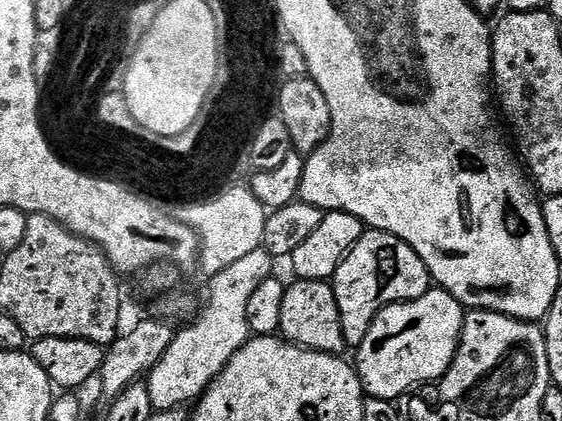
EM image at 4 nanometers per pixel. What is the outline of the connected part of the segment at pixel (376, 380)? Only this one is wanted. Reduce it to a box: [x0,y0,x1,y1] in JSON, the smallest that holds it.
[356,288,466,402]

